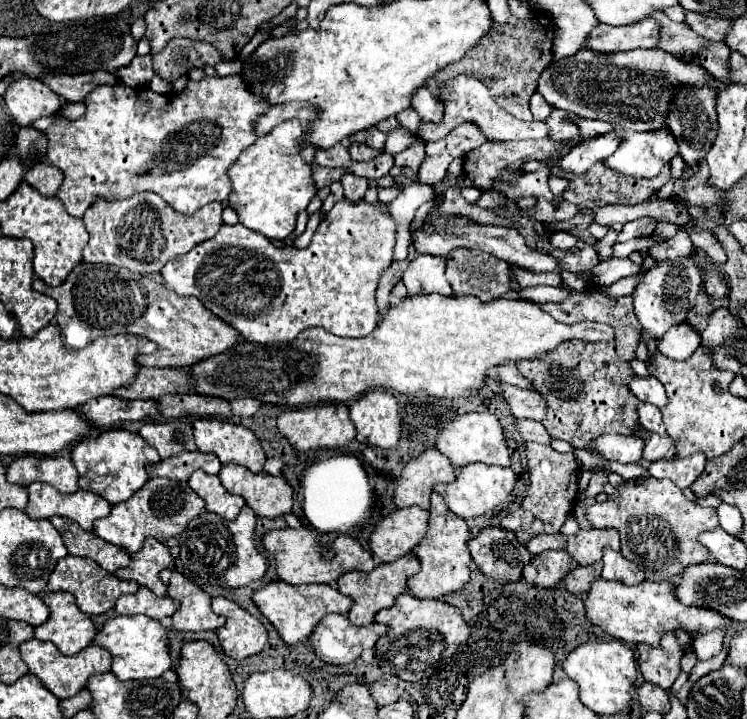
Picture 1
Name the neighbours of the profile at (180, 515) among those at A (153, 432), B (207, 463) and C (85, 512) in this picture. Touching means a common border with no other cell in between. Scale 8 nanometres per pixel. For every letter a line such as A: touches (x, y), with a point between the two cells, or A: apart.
A: apart
B: touches (168, 478)
C: touches (102, 517)

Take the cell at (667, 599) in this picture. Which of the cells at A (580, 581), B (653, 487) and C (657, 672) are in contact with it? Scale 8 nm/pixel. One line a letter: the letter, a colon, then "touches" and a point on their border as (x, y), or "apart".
A: touches (590, 587)
B: touches (660, 581)
C: touches (659, 642)

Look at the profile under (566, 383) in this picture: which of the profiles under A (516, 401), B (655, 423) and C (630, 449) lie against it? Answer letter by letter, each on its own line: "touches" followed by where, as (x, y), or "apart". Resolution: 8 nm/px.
A: touches (545, 402)
B: touches (638, 413)
C: touches (609, 434)

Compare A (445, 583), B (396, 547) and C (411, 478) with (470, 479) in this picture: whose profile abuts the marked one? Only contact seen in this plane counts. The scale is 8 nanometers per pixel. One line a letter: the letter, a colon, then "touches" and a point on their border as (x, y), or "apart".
A: touches (449, 507)
B: apart
C: touches (447, 482)

